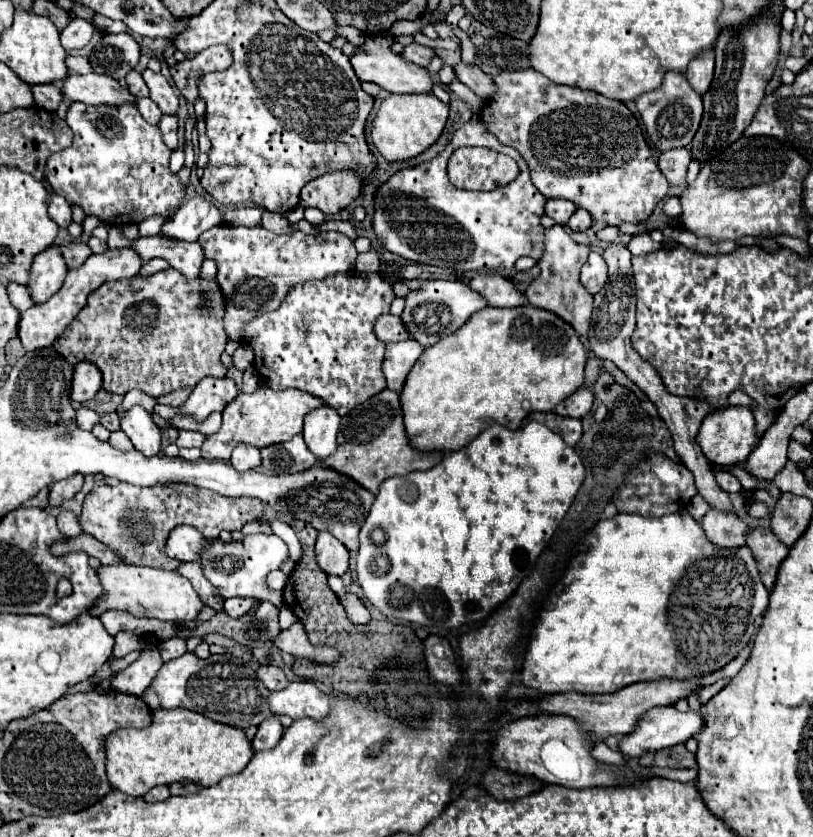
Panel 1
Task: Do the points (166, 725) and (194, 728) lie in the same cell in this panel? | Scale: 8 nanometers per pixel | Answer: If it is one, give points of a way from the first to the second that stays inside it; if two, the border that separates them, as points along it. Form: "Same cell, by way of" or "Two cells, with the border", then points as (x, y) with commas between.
Same cell, by way of (183, 738)

